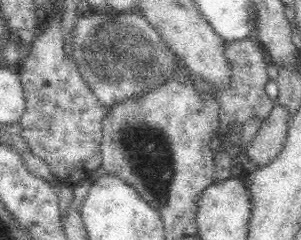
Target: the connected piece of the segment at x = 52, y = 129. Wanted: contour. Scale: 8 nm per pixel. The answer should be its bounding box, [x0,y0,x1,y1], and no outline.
[18,20,108,184]

